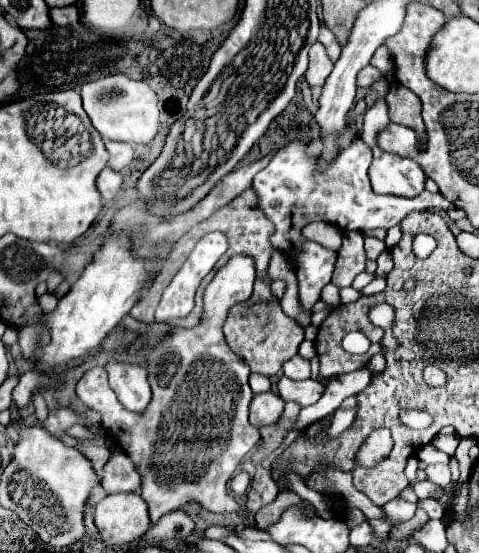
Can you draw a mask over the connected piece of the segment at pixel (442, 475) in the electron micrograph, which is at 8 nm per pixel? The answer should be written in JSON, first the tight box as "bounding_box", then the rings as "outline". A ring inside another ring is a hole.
{"bounding_box":[425,465,451,487],"outline":[[[429,465],[425,469],[425,473],[429,475],[429,481],[435,481],[435,485],[439,487],[447,487],[451,483],[451,471],[449,465]]]}

